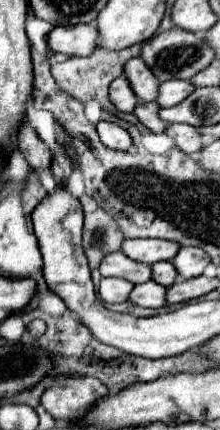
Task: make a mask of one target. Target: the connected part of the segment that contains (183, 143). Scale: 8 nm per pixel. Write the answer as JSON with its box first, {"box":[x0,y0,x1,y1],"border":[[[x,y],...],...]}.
{"box":[165,124,203,154],"border":[[[169,124],[165,128],[165,134],[171,136],[175,140],[175,146],[187,154],[195,154],[203,146],[201,134],[197,132],[195,126],[189,126],[189,124]]]}

